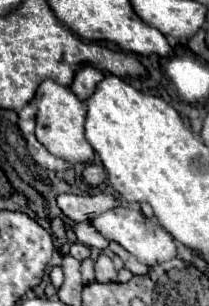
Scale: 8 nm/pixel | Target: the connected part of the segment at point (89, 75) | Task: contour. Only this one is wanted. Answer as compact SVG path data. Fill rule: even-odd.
M82 66L76 74L74 74L74 82L72 82L72 92L80 98L86 100L86 94L90 94L90 90L94 90L94 82L98 82L98 78L102 78L102 72L98 72L92 66Z

